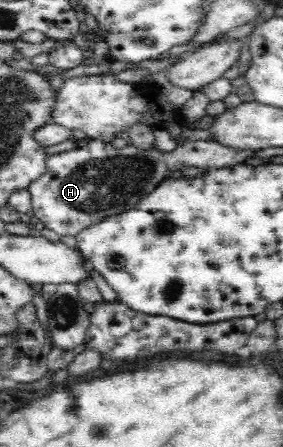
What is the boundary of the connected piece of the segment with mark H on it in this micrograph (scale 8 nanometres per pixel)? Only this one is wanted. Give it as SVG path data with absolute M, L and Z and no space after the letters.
M90 139L79 148L47 156L44 173L30 182L27 190L31 195L34 219L40 219L46 229L60 237L76 237L83 228L136 207L136 202L158 187L172 171L182 171L184 167L240 164L255 152L212 140L183 142L173 151L160 152L156 146L144 150L131 143L118 149L110 142Z

